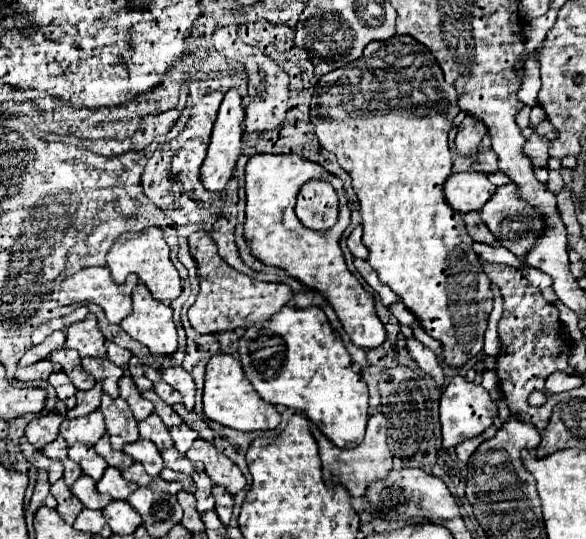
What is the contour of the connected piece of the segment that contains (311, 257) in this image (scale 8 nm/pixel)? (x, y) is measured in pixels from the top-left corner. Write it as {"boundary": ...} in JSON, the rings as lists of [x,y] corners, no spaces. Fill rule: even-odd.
{"boundary":[[[252,155],[248,159],[244,237],[248,241],[252,255],[266,265],[284,269],[290,277],[320,291],[336,311],[350,341],[356,347],[374,349],[384,343],[386,329],[376,315],[372,295],[364,291],[360,281],[346,267],[344,253],[340,249],[340,237],[348,225],[350,225],[350,209],[346,203],[346,193],[340,177],[334,177],[332,173],[324,171],[320,165],[300,155]],[[318,177],[330,181],[340,197],[338,223],[328,231],[310,231],[294,215],[294,197],[298,195],[300,187],[306,181]]]}

